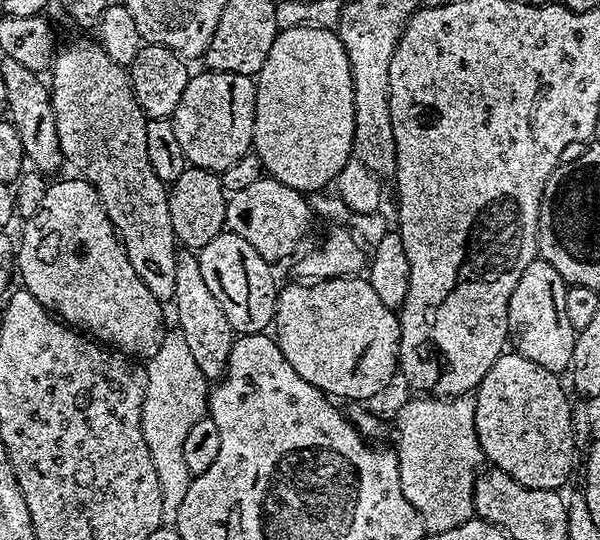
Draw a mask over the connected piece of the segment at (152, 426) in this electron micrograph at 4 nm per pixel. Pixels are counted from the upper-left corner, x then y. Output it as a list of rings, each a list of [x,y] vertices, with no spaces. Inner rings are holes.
[[[180,329],[166,330],[159,349],[148,356],[147,385],[145,400],[141,410],[141,428],[151,453],[151,465],[155,465],[155,477],[159,477],[163,497],[162,520],[166,524],[176,524],[179,505],[187,497],[191,478],[183,458],[183,440],[186,439],[191,425],[199,421],[207,411],[207,380],[191,354],[187,341],[183,341]]]

